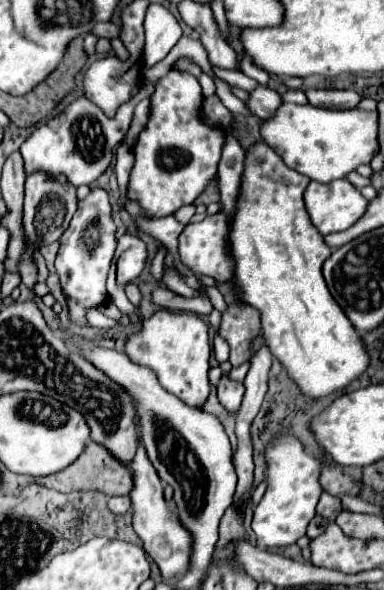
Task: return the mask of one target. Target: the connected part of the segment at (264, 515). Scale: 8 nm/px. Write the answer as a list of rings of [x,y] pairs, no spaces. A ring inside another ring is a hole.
[[[294,436],[276,438],[266,452],[266,462],[268,488],[262,500],[256,504],[252,520],[256,542],[260,548],[296,544],[296,540],[306,534],[308,522],[316,516],[316,504],[322,492],[322,486],[318,482],[320,464],[310,454],[306,454],[304,446]]]

